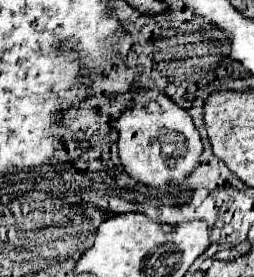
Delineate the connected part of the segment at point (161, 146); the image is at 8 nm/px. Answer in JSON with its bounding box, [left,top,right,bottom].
[116,91,202,189]

